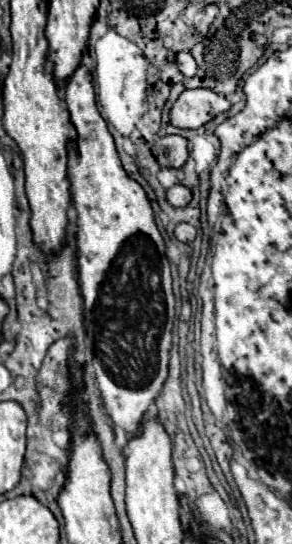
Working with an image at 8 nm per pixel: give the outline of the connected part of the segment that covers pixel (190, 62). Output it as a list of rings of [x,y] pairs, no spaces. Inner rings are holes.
[[[181,51],[177,55],[177,65],[185,77],[193,77],[197,73],[197,63],[189,51]]]

